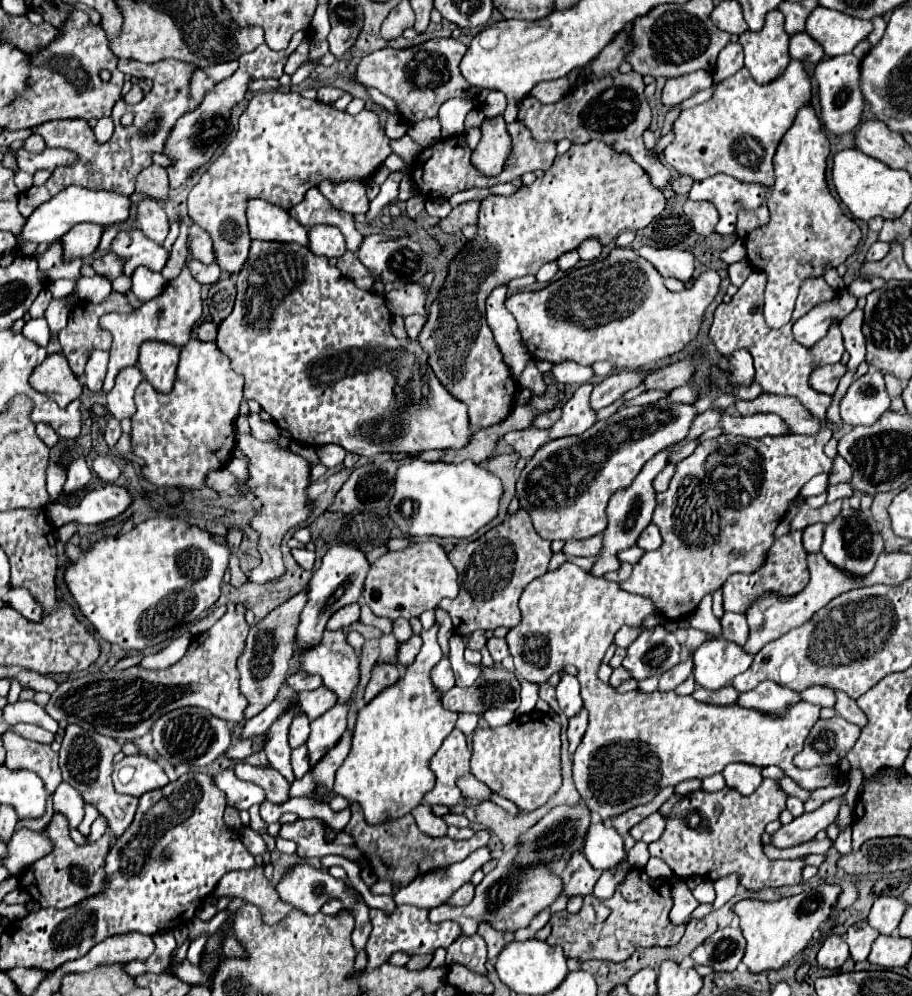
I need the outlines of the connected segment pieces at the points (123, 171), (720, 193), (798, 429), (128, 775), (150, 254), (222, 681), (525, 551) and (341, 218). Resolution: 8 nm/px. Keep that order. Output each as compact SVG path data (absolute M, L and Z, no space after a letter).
M119 59L118 69L131 77L152 79L152 90L144 96L144 100L136 106L130 106L130 112L134 114L134 122L130 126L124 126L118 116L116 132L114 136L100 144L94 138L94 130L86 120L54 120L40 124L38 128L32 128L32 132L38 132L46 146L62 146L78 152L80 160L74 166L58 167L52 172L52 176L42 186L32 186L30 190L22 192L18 196L18 210L22 216L30 216L34 208L46 200L50 200L58 190L76 184L88 190L106 190L106 192L118 192L124 196L130 196L134 192L134 180L140 170L150 166L152 152L162 152L162 140L166 140L166 132L174 126L178 116L182 112L188 112L188 80L190 72L194 70L192 64L180 62L180 60L160 60L154 64L144 64L133 59Z
M726 174L710 176L702 182L694 182L690 200L710 200L720 212L718 234L732 234L736 216L742 210L756 210L766 204L772 188L756 182L740 182Z
M762 392L754 400L738 400L736 410L740 414L754 414L754 412L772 412L780 416L792 434L814 434L818 432L818 420L802 408L802 404L794 396L778 396Z
M134 754L124 756L120 762L114 764L114 788L122 794L130 796L142 796L142 792L162 788L168 782L168 776L164 774L162 766L146 756L146 754Z
M138 228L118 232L118 236L110 244L110 250L124 262L124 276L132 276L134 268L138 266L146 266L154 272L160 272L168 260L168 252L160 244L146 240L146 236L142 236Z
M227 604L224 616L204 634L192 638L188 652L180 662L162 672L146 672L144 668L126 668L118 672L98 672L78 680L66 680L58 686L46 712L56 720L78 724L82 728L100 728L104 736L118 740L134 740L146 734L158 716L180 706L202 706L214 716L238 724L244 720L248 700L238 690L236 658L242 652L248 624L244 616L234 612L234 604Z
M518 508L514 514L508 512L502 524L490 528L478 540L456 544L448 552L448 558L458 570L460 592L456 598L446 598L438 604L450 614L454 632L466 636L474 630L494 630L498 626L514 628L520 622L518 598L522 590L548 570L548 562L552 558L550 544L550 540L544 540L534 532L524 508Z
M310 188L304 196L304 200L296 206L292 206L290 216L296 218L302 226L316 226L316 224L332 224L340 228L340 232L346 238L346 248L356 252L358 244L362 242L362 234L354 228L354 216L344 214L342 210L336 210L320 192L318 188Z

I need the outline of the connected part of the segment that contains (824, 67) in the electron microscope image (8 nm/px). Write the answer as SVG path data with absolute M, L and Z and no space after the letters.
M854 54L824 58L814 68L814 78L820 86L822 122L824 122L824 128L832 134L846 134L846 132L854 130L860 122L864 100L862 100L862 92L858 88L858 68L860 68L860 60Z

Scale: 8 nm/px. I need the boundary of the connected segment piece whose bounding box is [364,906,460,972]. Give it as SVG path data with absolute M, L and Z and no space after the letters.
M396 906L392 914L386 914L384 910L370 910L370 920L372 920L372 934L366 944L366 956L368 964L364 972L372 972L374 968L380 968L390 960L394 952L406 952L406 954L432 954L436 948L448 948L458 936L460 936L460 926L456 922L440 922L432 924L428 922L428 914L424 908L414 908L414 906Z

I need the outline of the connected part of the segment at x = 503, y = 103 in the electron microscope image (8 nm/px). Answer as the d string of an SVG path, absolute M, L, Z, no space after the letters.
M491 91L482 106L482 111L486 118L493 118L497 115L503 115L507 106L507 99L504 93L500 91Z

